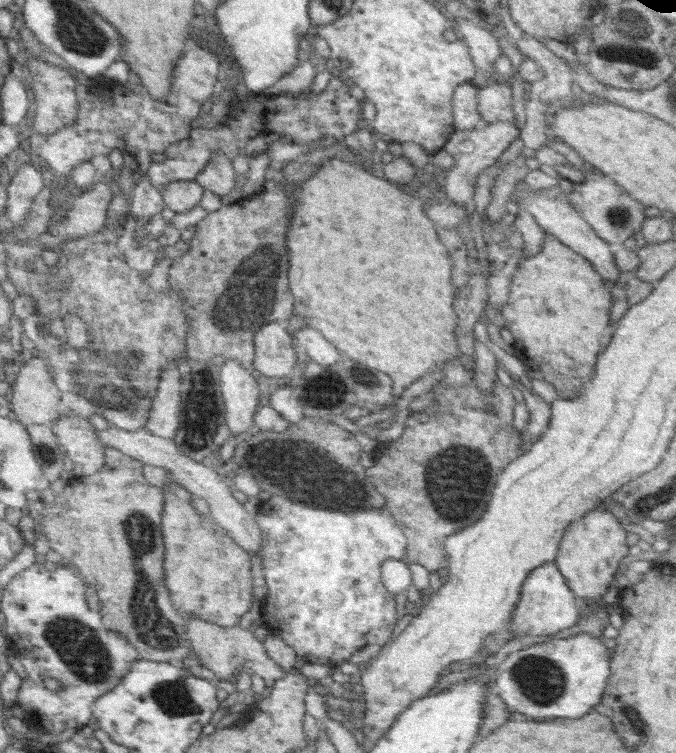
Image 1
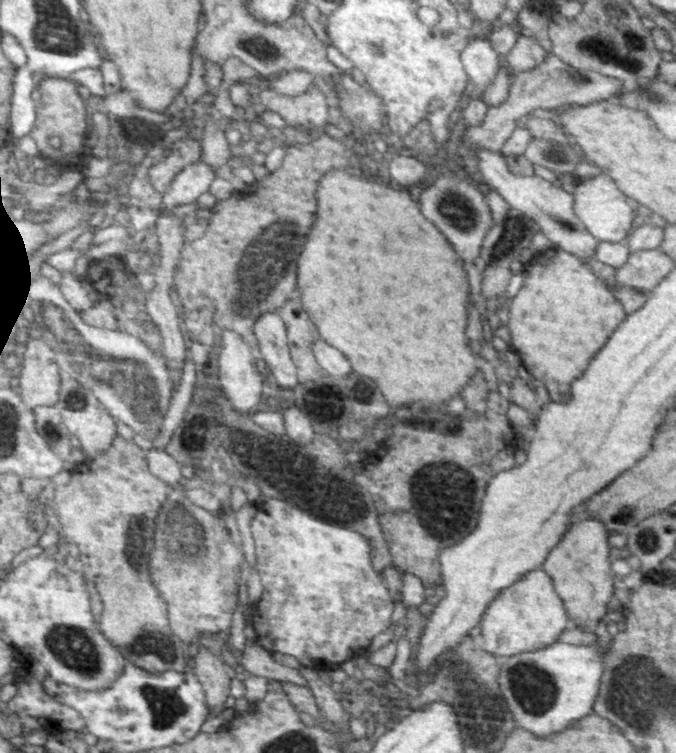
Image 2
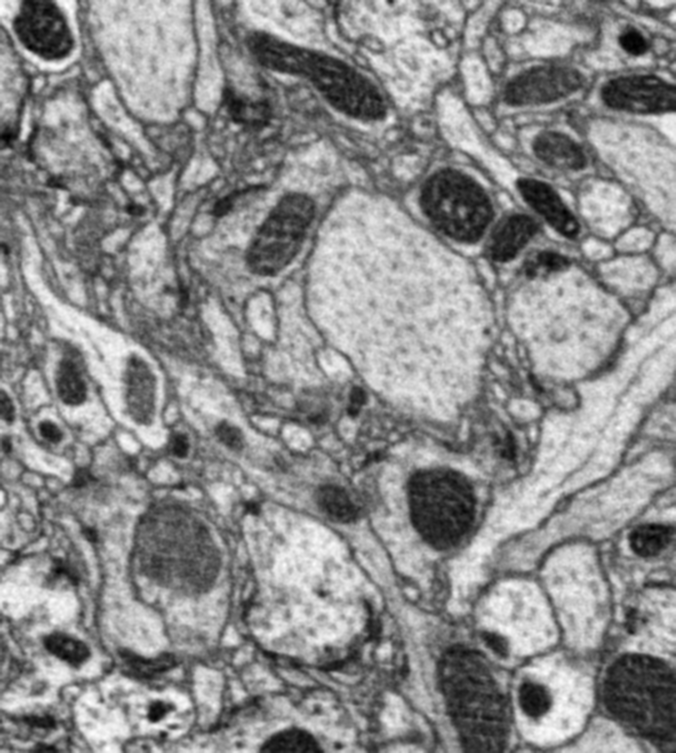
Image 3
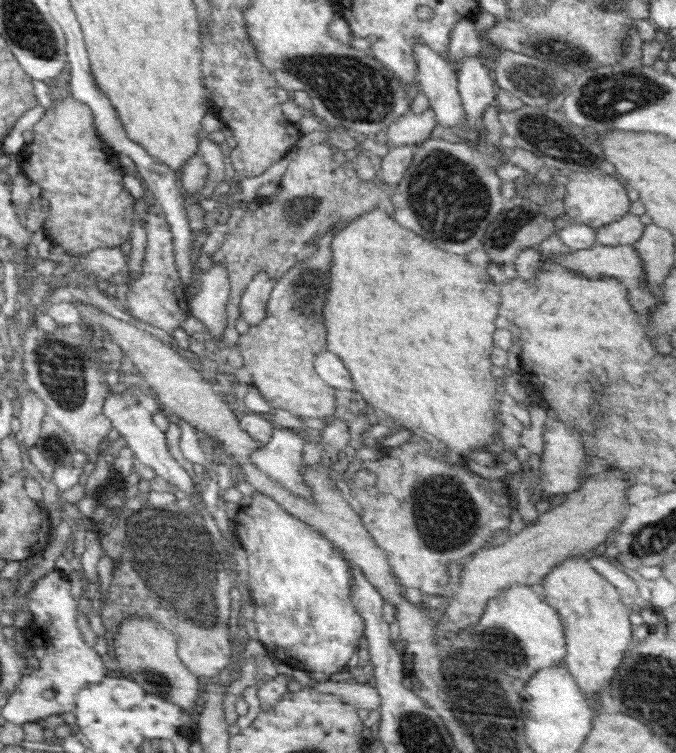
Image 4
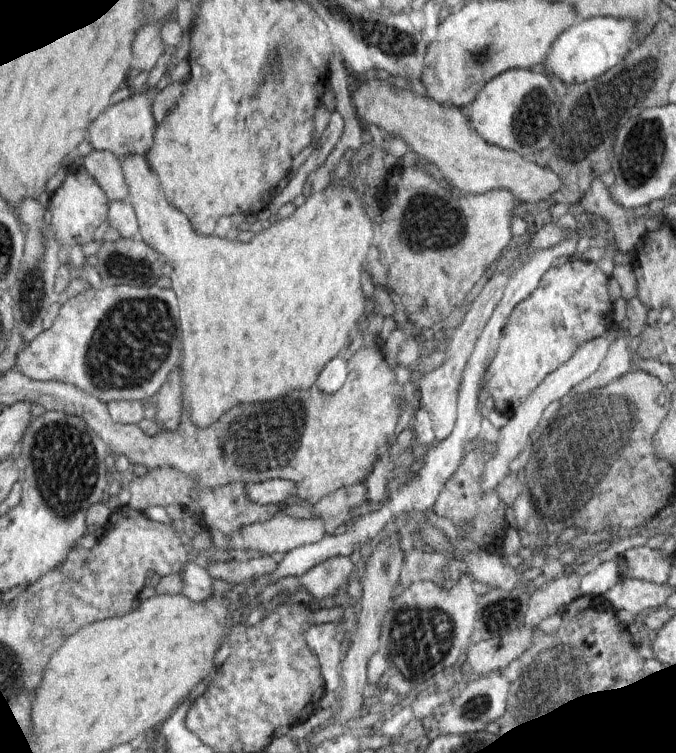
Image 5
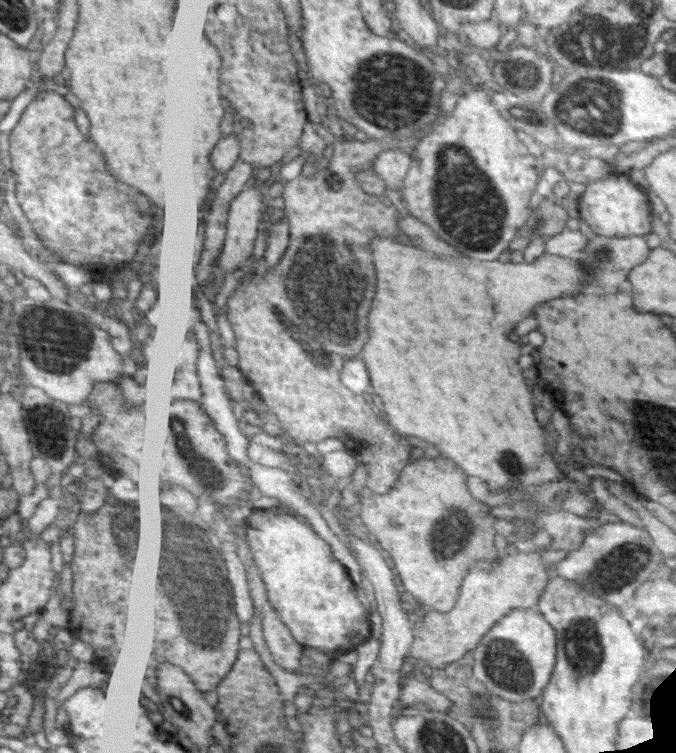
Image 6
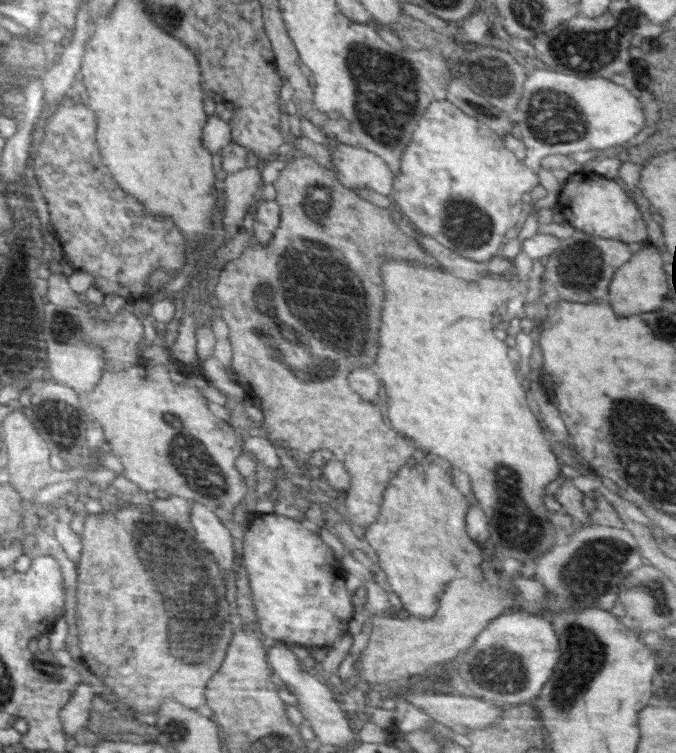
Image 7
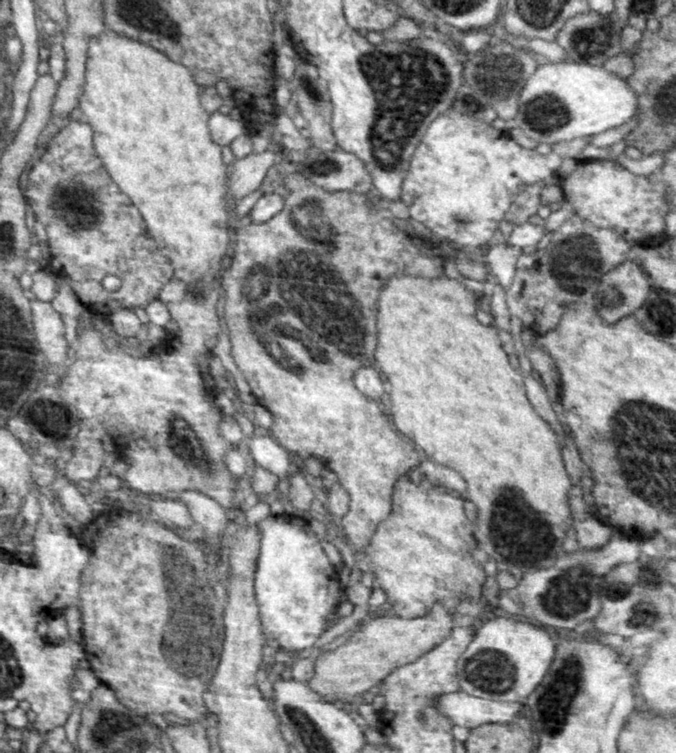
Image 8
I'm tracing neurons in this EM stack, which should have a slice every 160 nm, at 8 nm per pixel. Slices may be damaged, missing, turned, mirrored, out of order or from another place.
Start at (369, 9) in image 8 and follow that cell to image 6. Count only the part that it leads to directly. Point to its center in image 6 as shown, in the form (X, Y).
(378, 22)

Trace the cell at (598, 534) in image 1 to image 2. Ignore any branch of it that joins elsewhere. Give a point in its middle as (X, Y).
(580, 566)

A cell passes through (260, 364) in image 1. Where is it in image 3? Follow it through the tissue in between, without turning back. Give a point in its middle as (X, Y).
(261, 315)

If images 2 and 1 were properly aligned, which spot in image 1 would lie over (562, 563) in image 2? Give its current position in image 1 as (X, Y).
(567, 562)

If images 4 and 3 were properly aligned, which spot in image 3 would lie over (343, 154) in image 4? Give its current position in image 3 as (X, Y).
(345, 153)

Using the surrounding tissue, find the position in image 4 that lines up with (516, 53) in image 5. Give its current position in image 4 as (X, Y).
(573, 667)

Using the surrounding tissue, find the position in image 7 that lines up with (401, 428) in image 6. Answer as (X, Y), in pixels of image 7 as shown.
(399, 426)

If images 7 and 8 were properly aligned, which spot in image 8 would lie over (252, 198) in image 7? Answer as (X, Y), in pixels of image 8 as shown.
(248, 201)

